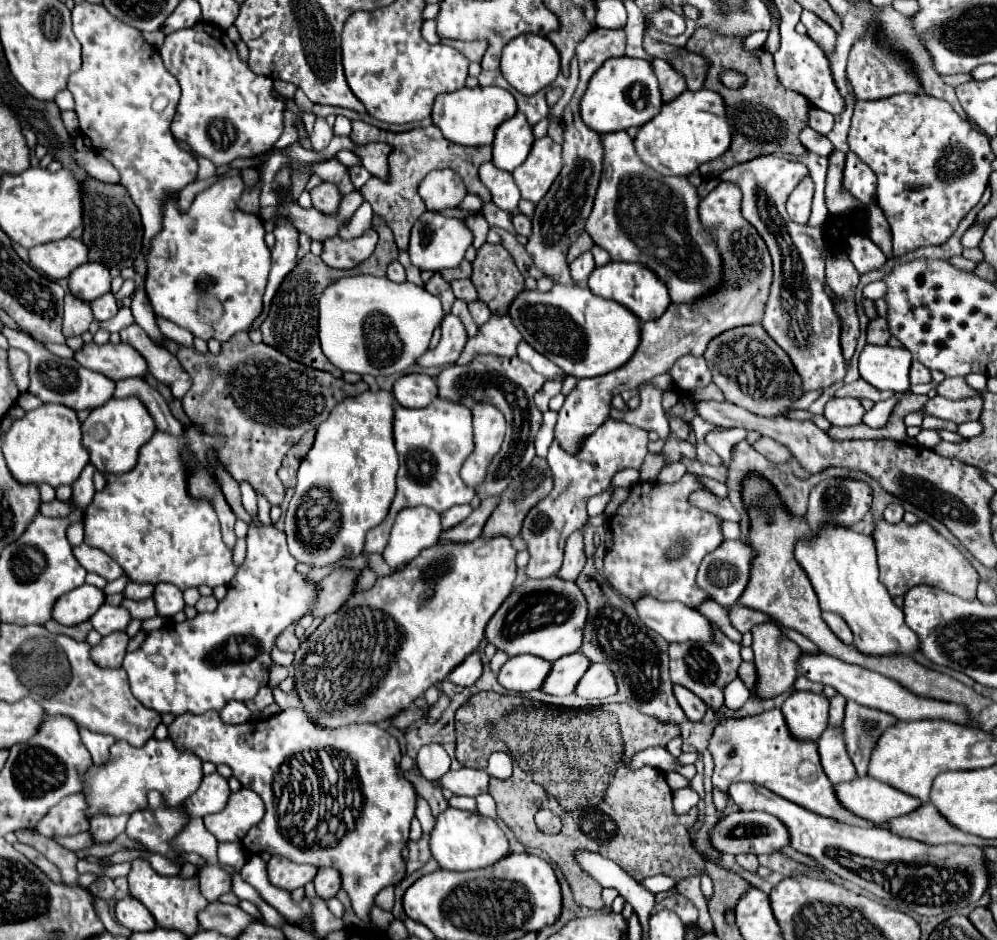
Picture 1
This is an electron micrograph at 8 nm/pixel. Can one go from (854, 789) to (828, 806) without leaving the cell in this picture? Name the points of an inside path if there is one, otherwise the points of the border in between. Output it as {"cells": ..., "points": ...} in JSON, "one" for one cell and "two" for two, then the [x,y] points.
{"cells":"two","points":[[834,785],[835,796],[839,804],[845,810],[848,810],[848,813],[862,818],[862,821],[875,823],[877,826]]}

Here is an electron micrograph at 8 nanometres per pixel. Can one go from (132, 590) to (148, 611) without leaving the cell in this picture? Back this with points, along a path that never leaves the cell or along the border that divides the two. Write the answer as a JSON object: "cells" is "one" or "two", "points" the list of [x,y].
{"cells":"two","points":[[125,598],[141,601],[153,597]]}

